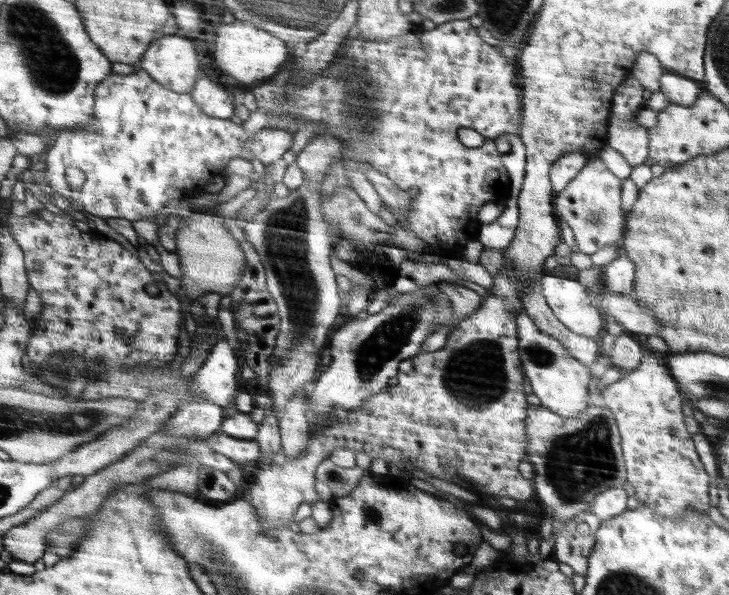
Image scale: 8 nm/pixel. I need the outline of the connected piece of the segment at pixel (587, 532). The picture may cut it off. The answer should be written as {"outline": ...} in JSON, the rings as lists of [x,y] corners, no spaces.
{"outline":[[[587,511],[572,518],[558,532],[554,532],[555,544],[552,552],[557,562],[564,562],[575,574],[586,576],[588,556],[592,552],[600,524],[600,519]]]}

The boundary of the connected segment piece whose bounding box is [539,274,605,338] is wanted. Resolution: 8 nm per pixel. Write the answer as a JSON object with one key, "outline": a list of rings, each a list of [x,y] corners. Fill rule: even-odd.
{"outline":[[[546,274],[541,278],[539,283],[542,285],[542,292],[548,306],[550,306],[556,318],[566,326],[568,330],[571,330],[574,334],[594,338],[594,336],[600,332],[600,329],[605,328],[604,317],[598,312],[598,309],[592,305],[590,295],[588,295],[588,292],[592,291],[592,289],[582,285],[578,279],[573,280],[571,277],[565,278]]]}

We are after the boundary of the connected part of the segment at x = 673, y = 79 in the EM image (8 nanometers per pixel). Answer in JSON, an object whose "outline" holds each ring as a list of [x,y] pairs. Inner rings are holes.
{"outline":[[[670,71],[665,72],[660,78],[660,91],[671,103],[682,106],[694,104],[702,92],[694,79]]]}

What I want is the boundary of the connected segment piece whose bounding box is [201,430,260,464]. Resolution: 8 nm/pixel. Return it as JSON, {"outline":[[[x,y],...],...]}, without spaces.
{"outline":[[[216,430],[201,442],[210,450],[224,454],[226,458],[231,458],[238,464],[259,460],[260,447],[254,439],[238,439],[225,434],[222,430]]]}

